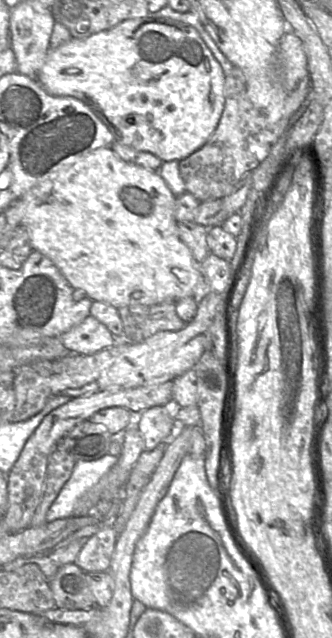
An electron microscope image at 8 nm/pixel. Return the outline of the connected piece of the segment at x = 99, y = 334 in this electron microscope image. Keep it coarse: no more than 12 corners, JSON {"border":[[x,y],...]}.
{"border":[[93,316],[60,336],[73,354],[94,354],[117,342]]}

